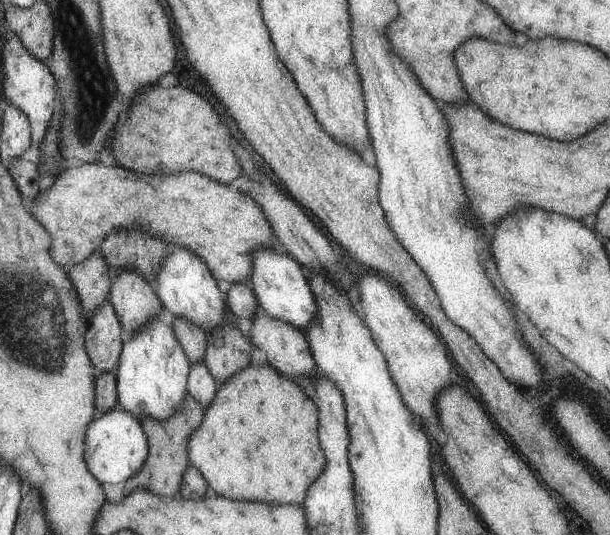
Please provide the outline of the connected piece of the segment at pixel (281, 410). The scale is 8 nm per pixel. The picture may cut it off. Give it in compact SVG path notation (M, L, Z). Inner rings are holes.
M249 364L247 368L243 368L241 372L233 374L227 382L218 384L217 394L213 398L213 402L207 406L205 410L206 417L203 423L191 434L189 443L189 460L190 465L195 466L205 481L207 482L209 491L214 494L223 494L224 498L234 499L235 501L256 501L256 502L275 502L276 504L295 504L303 507L305 502L305 492L309 490L309 486L323 472L326 466L326 459L318 440L318 409L317 406L308 398L304 391L296 382L285 377L281 372L277 371L272 365L263 364L255 366Z

